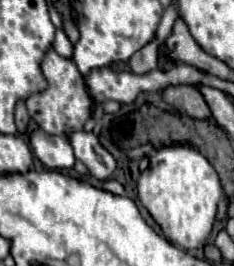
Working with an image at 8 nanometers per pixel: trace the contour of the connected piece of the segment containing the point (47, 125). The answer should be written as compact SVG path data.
M52 47L46 51L42 59L42 71L48 79L48 89L44 93L36 93L26 99L26 107L30 117L38 123L40 129L44 129L50 135L64 135L66 131L80 131L84 129L84 123L92 115L92 99L88 99L88 91L84 87L84 77L80 75L76 63L72 59L66 59L58 55Z

